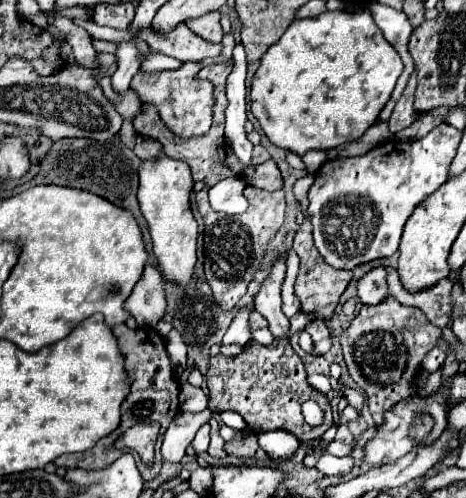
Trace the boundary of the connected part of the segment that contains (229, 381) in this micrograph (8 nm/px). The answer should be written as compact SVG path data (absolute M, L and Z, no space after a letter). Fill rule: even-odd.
M275 339L267 347L249 341L243 347L243 351L235 357L225 357L221 353L209 357L207 387L209 387L209 409L213 413L237 411L247 421L247 429L251 433L283 429L293 433L299 441L313 441L329 427L333 427L333 411L329 399L317 393L307 383L303 361L293 351L287 339ZM305 399L313 399L323 407L325 411L323 425L311 427L305 423L301 415L301 405L305 403Z

